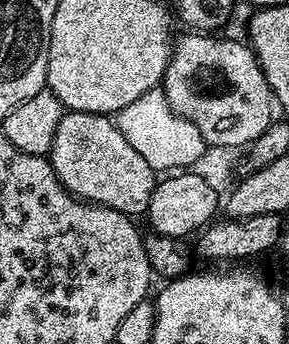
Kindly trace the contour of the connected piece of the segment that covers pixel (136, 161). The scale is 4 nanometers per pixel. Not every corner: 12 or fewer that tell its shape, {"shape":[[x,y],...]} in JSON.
{"shape":[[67,111],[48,159],[85,203],[145,214],[154,168],[100,112]]}

